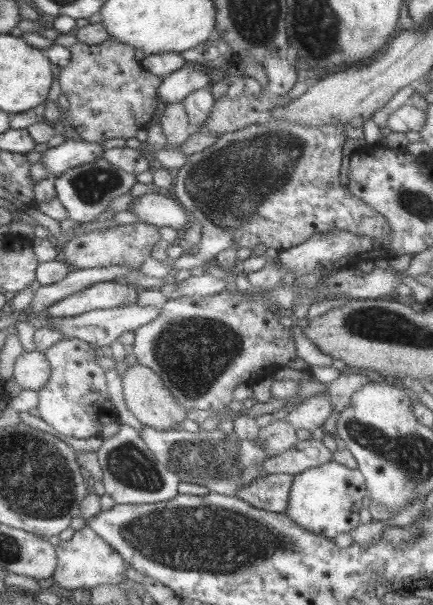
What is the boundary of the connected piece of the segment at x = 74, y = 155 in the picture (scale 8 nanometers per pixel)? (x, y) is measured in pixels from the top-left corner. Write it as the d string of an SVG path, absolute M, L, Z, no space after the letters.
M68 140L57 147L47 149L42 155L41 163L50 172L50 179L61 177L70 169L94 163L98 159L104 159L106 150L102 149L101 143Z

